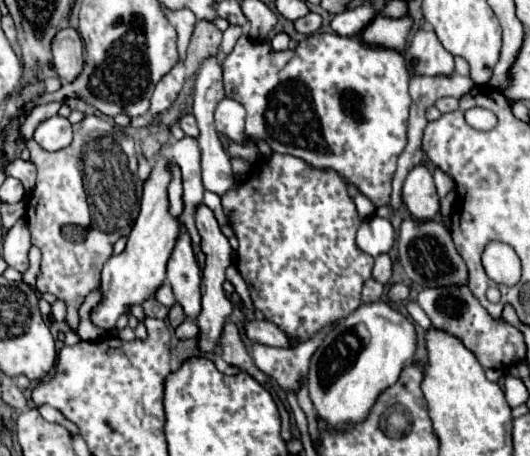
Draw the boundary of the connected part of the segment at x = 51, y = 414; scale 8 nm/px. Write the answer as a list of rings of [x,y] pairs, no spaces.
[[[40,405],[38,411],[40,411],[40,415],[42,415],[46,421],[50,421],[50,423],[58,423],[58,425],[66,427],[70,433],[78,433],[76,425],[70,423],[70,421],[68,421],[60,411],[58,411],[58,409],[54,409],[54,407],[50,407],[50,405]]]

